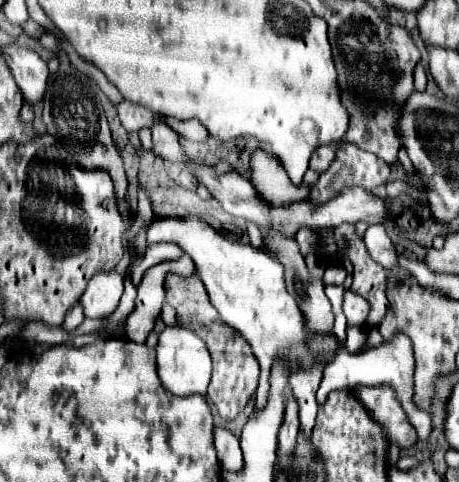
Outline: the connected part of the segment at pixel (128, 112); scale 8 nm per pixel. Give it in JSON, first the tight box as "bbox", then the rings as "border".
{"bbox":[115,101,161,131],"border":[[[121,101],[115,109],[121,119],[121,125],[127,131],[139,131],[141,127],[151,127],[153,121],[161,121],[161,115],[151,113],[149,109],[143,109],[139,105],[131,105],[129,101]]]}

